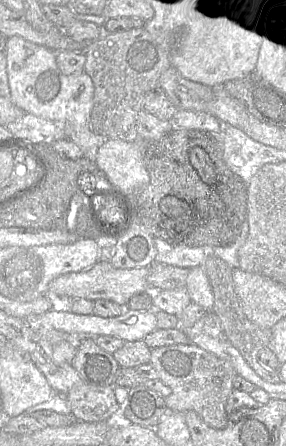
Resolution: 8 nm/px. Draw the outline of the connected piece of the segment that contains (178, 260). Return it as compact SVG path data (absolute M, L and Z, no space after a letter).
M154 238L157 250L155 262L165 263L182 268L203 266L207 253L200 246L174 245L161 238Z

